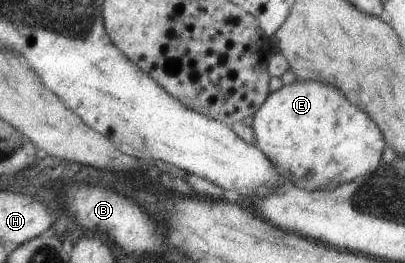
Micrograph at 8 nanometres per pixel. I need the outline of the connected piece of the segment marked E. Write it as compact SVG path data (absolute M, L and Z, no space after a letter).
M297 80L272 92L253 115L254 144L278 168L289 185L308 190L333 190L356 177L374 173L387 143L376 123L354 107L338 89L316 80Z

